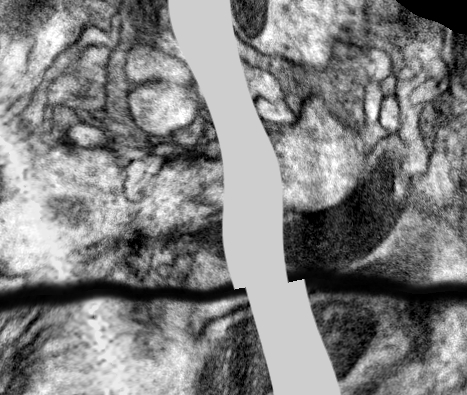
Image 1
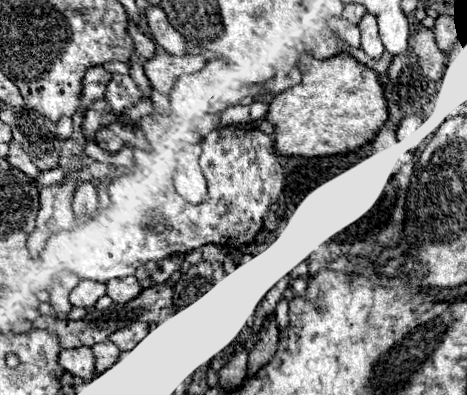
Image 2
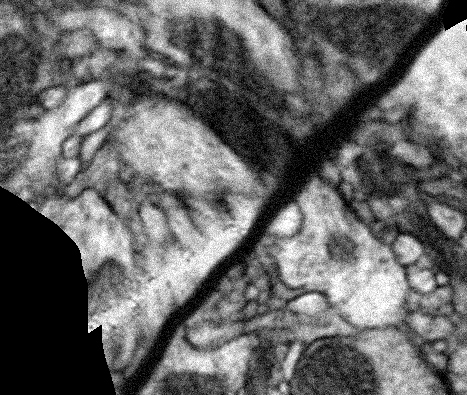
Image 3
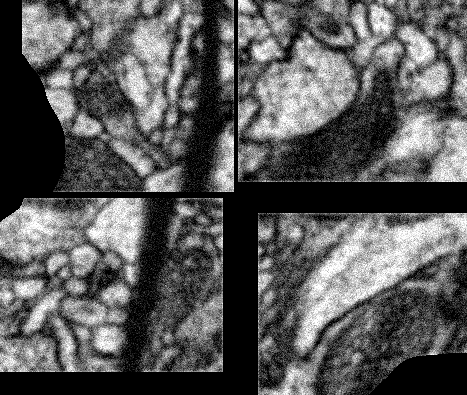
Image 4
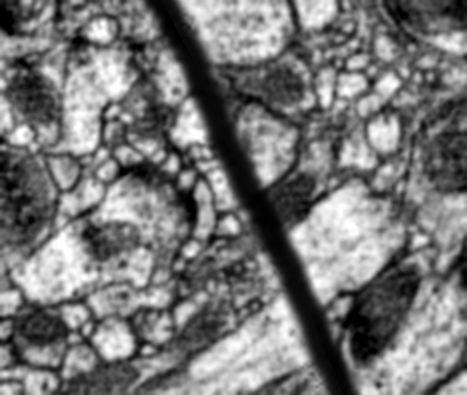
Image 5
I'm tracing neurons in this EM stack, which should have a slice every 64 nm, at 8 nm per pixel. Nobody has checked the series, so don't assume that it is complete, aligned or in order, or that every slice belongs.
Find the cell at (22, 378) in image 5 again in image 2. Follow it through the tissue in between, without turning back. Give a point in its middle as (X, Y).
(80, 362)

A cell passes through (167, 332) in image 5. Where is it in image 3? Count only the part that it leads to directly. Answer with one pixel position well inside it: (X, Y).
(449, 219)

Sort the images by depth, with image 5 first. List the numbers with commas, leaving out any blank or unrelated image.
5, 4, 1, 3, 2

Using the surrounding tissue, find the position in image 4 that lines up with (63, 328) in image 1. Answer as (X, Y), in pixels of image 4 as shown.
(165, 340)

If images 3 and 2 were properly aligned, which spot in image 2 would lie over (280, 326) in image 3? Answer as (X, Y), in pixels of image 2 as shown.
(66, 164)

